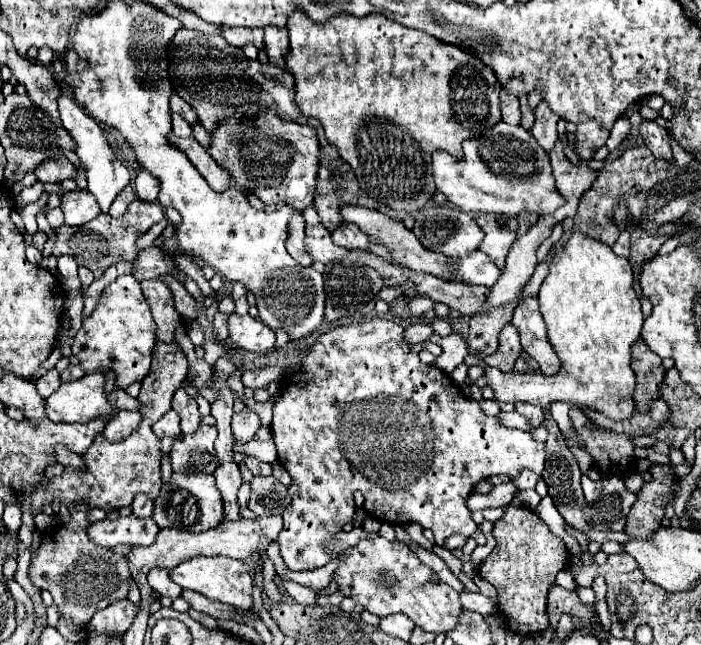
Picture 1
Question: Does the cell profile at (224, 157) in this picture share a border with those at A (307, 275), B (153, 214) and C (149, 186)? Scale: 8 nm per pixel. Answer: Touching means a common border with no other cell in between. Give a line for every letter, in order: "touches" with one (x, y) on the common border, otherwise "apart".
A: touches (239, 189)
B: apart
C: apart

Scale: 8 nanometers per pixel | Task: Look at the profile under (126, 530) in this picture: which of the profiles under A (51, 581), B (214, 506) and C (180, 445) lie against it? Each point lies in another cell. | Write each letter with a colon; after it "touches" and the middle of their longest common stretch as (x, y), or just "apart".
A: touches (95, 542)
B: touches (155, 522)
C: apart

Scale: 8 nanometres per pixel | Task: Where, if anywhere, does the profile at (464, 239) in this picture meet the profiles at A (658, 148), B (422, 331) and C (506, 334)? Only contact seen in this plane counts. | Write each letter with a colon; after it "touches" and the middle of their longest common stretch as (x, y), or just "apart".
A: apart
B: apart
C: apart

